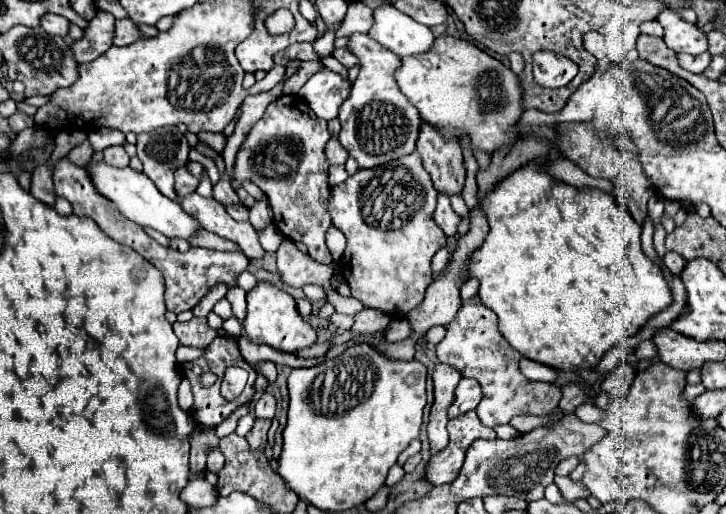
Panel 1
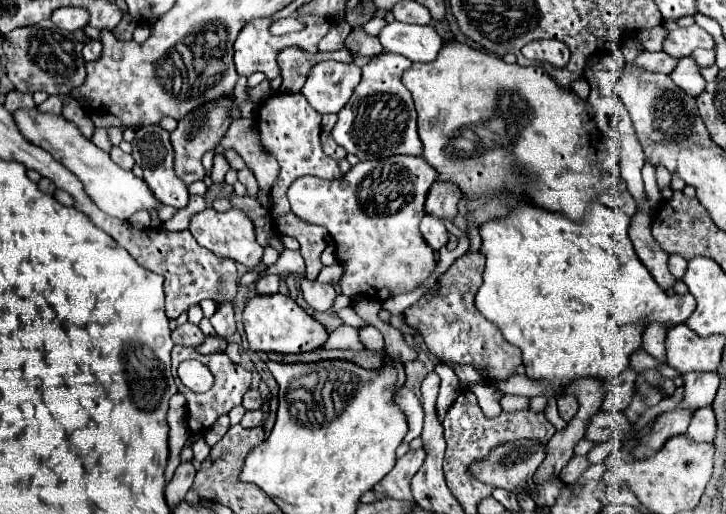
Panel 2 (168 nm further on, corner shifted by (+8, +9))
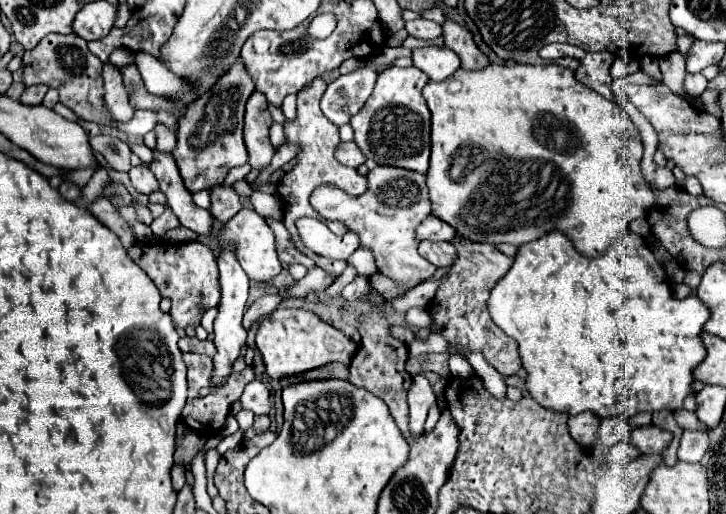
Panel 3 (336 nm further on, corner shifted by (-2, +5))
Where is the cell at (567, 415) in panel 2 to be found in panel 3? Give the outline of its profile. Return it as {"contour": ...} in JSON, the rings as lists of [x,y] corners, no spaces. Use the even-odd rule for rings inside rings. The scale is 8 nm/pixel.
{"contour":[[[583,411],[579,415],[569,417],[569,433],[579,445],[593,445],[597,443],[597,427],[599,417],[591,411]]]}

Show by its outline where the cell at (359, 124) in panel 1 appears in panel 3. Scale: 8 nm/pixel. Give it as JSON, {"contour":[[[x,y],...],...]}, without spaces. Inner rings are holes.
{"contour":[[[389,67],[379,73],[375,89],[371,97],[367,99],[367,105],[351,119],[351,127],[355,129],[355,143],[361,149],[361,153],[369,159],[373,159],[377,165],[393,165],[403,167],[419,173],[427,173],[429,169],[429,109],[421,95],[421,89],[429,77],[417,69],[411,67]]]}

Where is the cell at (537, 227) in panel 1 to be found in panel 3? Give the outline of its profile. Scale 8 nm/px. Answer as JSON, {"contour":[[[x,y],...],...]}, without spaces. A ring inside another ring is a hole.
{"contour":[[[549,231],[545,237],[539,237],[531,243],[521,245],[517,249],[513,267],[491,289],[491,297],[487,301],[487,307],[489,307],[489,315],[491,315],[493,323],[497,327],[501,327],[519,345],[523,367],[529,373],[527,389],[529,389],[531,397],[547,409],[565,411],[569,415],[575,415],[575,413],[581,413],[581,411],[593,411],[597,417],[617,417],[617,415],[633,417],[635,413],[641,413],[641,411],[651,411],[653,413],[653,411],[661,411],[661,409],[669,409],[669,411],[681,409],[683,399],[691,393],[691,381],[693,381],[691,371],[705,357],[705,347],[699,339],[699,333],[703,331],[703,323],[709,317],[707,305],[703,305],[703,301],[699,301],[699,297],[695,297],[695,293],[691,293],[685,299],[675,299],[673,293],[671,293],[671,287],[667,283],[663,267],[655,261],[651,249],[645,245],[645,239],[639,237],[633,231],[625,231],[621,237],[617,237],[607,247],[607,251],[601,253],[599,257],[581,255],[575,249],[575,245],[571,243],[571,239],[561,231]]]}

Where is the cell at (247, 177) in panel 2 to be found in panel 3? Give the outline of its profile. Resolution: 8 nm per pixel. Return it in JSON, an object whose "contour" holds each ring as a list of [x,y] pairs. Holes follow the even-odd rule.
{"contour":[[[255,91],[247,101],[245,111],[245,145],[249,151],[249,165],[259,173],[269,169],[275,147],[269,141],[269,125],[273,123],[267,111],[267,99]]]}

